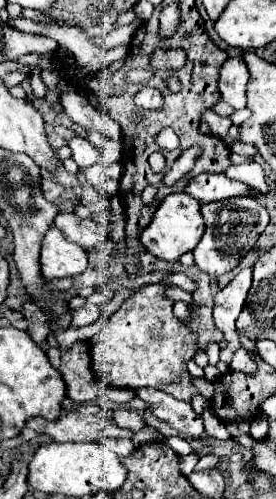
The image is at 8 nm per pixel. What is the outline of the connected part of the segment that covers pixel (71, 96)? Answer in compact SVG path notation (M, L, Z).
M69 91L61 95L61 105L65 113L83 127L93 127L101 131L109 139L121 139L121 127L117 121L113 121L109 115L97 111L87 97L83 97L79 91Z

